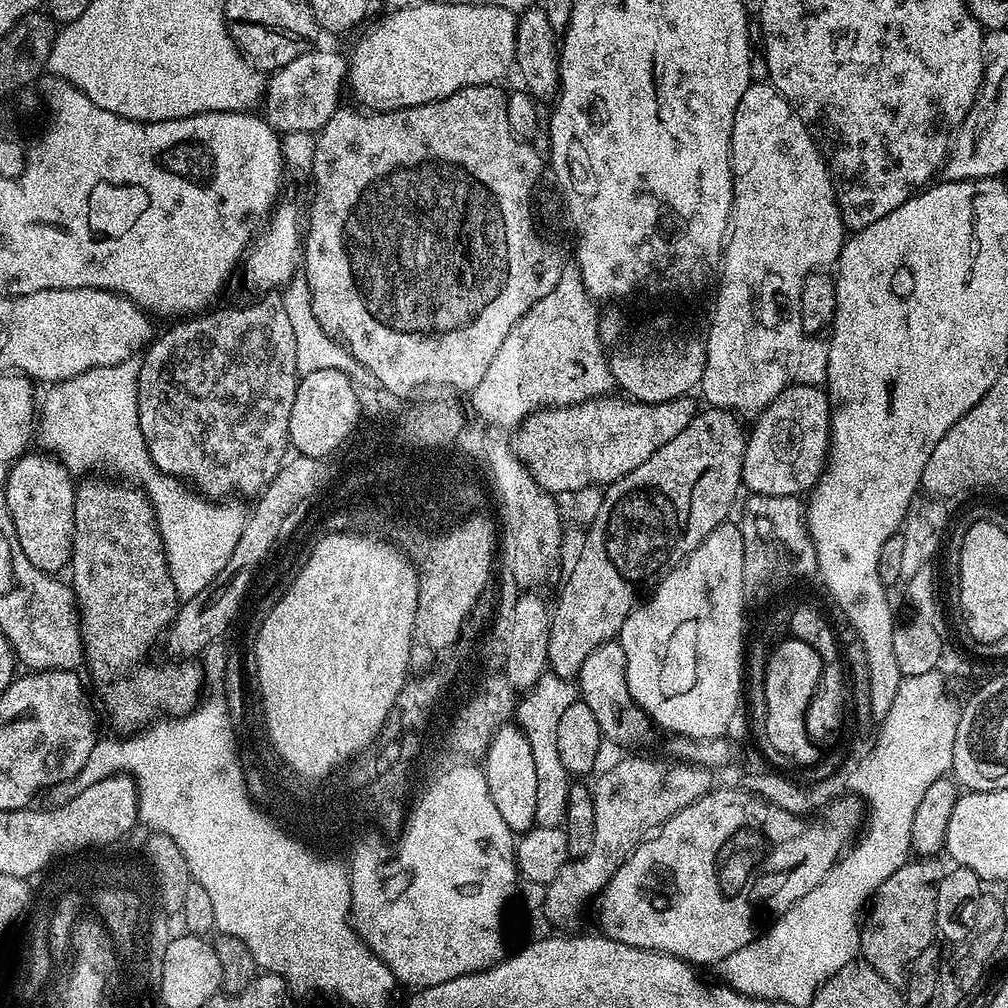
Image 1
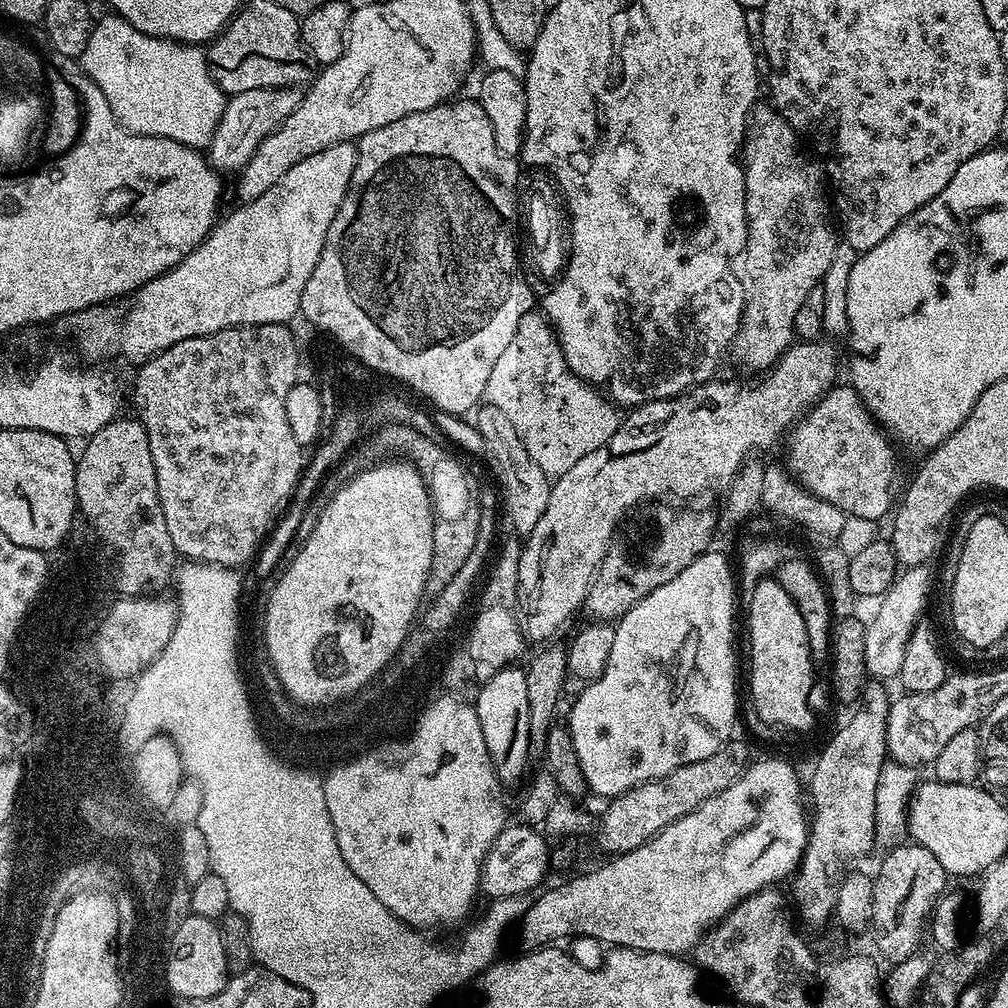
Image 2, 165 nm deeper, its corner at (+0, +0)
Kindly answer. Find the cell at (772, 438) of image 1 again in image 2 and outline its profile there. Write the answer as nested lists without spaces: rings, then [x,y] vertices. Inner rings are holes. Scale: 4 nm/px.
[[[840,387],[829,388],[825,396],[792,425],[782,460],[788,473],[807,492],[838,506],[845,517],[880,520],[889,515],[894,504],[892,483],[896,480],[897,449],[888,433],[868,413],[855,388]]]

